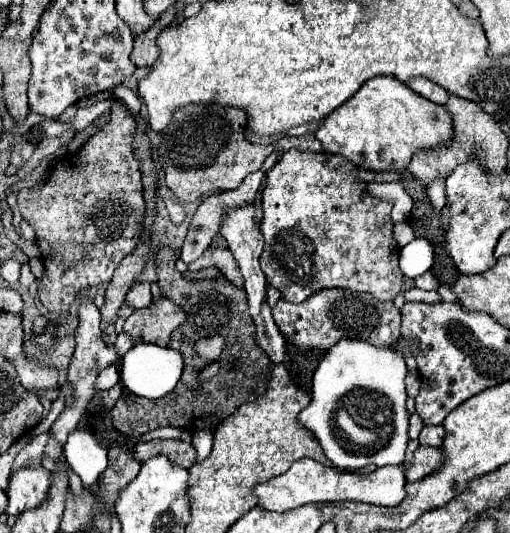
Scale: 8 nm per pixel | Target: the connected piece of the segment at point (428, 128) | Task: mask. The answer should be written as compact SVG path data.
M378 75L368 79L344 105L340 105L336 111L332 111L320 129L316 131L316 137L320 139L326 153L342 155L348 161L352 161L356 167L370 169L370 171L398 171L402 173L412 155L418 151L432 151L436 147L448 145L454 139L454 123L444 105L436 105L418 93L414 93L406 83L396 81L394 77Z

